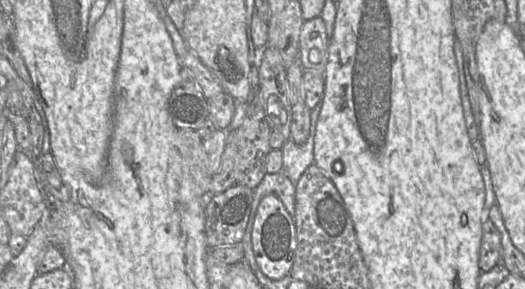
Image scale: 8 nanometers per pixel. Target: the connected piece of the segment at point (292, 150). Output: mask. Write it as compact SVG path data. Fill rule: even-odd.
M322 102L318 103L314 109L310 111L311 128L307 141L303 144L297 144L293 139L287 139L282 148L283 170L291 182L295 185L304 171L314 164L314 136L316 123L321 110Z

